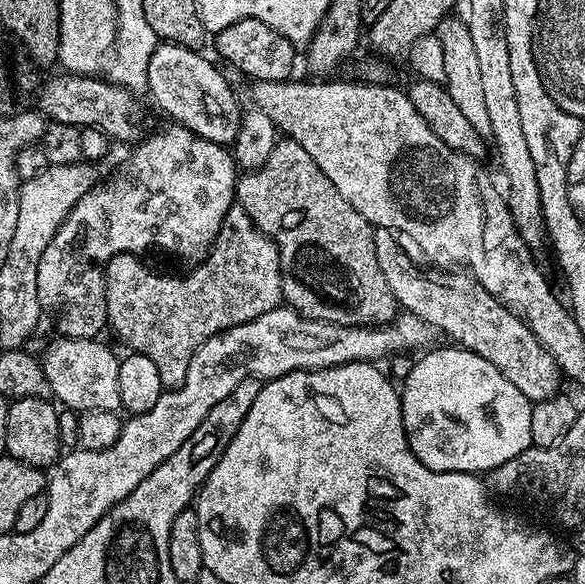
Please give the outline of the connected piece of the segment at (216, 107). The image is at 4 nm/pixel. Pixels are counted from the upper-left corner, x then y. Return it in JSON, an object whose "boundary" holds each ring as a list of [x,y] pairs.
{"boundary":[[[160,42],[149,61],[149,95],[174,122],[215,143],[234,144],[243,123],[243,111],[227,79],[198,50]]]}

